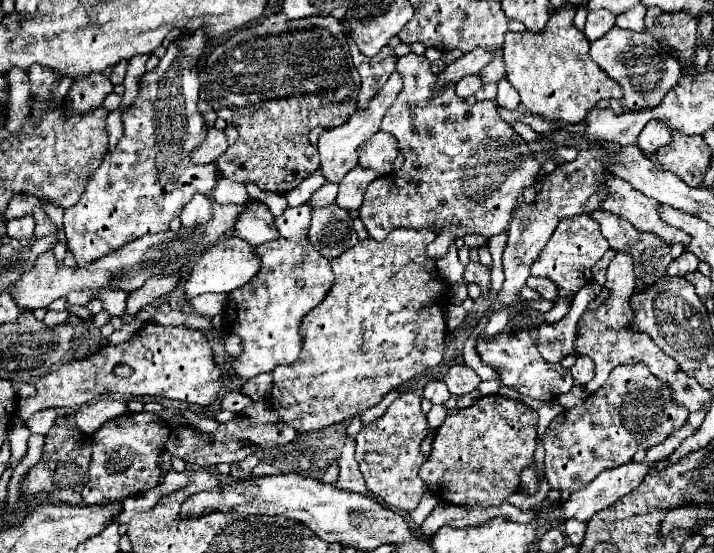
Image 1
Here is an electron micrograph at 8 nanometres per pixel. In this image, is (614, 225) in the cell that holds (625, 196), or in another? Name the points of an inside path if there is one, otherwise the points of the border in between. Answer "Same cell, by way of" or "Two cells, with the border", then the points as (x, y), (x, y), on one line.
Two cells, with the border (601, 208), (625, 218), (640, 232), (649, 232), (658, 236), (658, 238), (661, 238), (671, 247)

